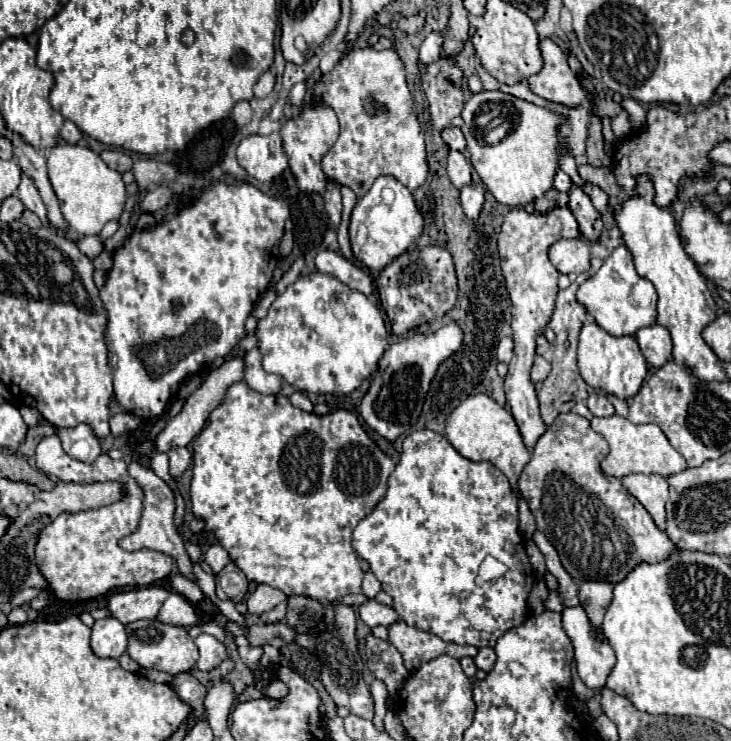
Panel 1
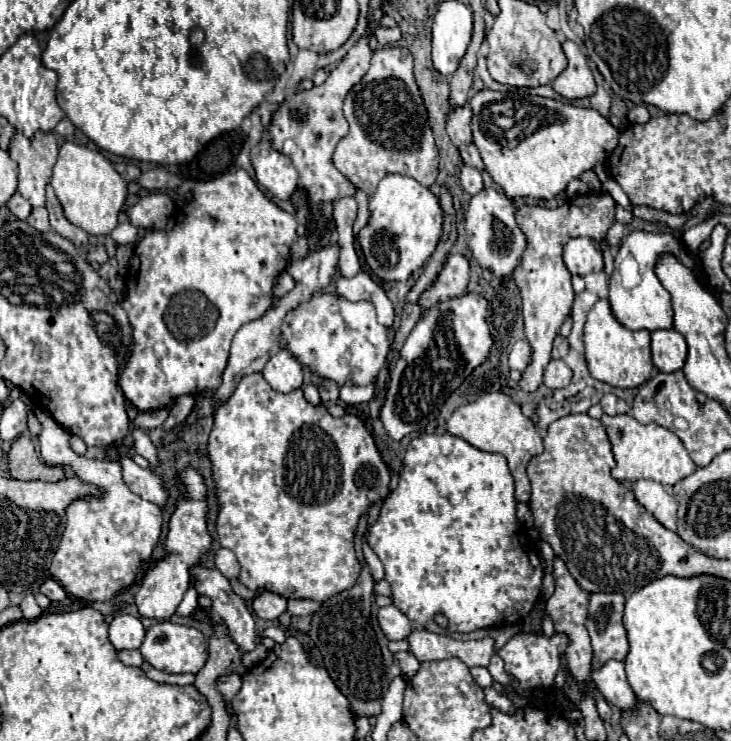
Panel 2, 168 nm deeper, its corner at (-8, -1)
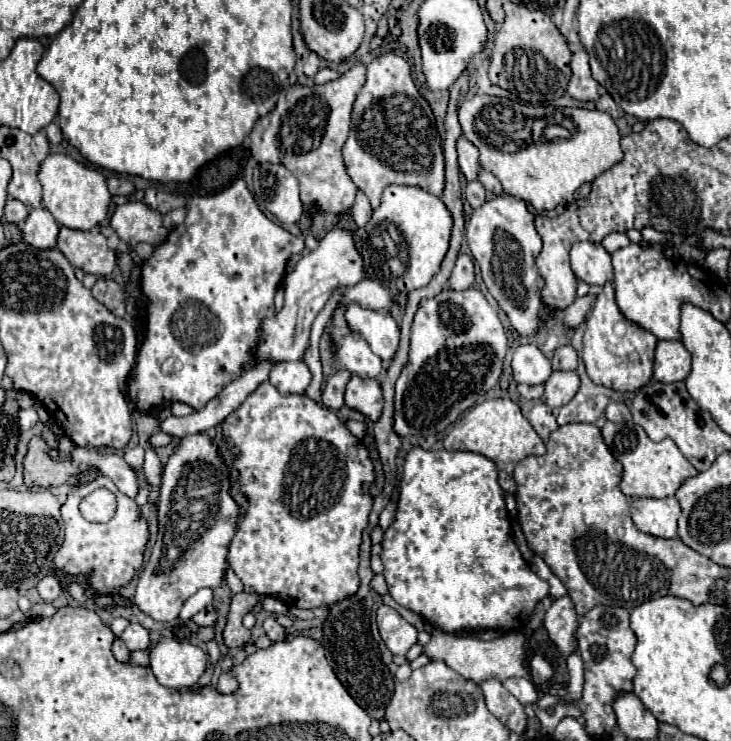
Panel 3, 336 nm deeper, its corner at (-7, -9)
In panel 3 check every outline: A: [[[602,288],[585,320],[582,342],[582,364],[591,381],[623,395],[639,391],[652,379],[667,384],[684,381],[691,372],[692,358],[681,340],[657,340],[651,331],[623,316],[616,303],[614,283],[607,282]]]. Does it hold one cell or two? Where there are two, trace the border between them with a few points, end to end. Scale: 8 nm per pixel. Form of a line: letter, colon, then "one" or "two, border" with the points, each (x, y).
A: two, border (658, 340), (653, 358), (653, 378)

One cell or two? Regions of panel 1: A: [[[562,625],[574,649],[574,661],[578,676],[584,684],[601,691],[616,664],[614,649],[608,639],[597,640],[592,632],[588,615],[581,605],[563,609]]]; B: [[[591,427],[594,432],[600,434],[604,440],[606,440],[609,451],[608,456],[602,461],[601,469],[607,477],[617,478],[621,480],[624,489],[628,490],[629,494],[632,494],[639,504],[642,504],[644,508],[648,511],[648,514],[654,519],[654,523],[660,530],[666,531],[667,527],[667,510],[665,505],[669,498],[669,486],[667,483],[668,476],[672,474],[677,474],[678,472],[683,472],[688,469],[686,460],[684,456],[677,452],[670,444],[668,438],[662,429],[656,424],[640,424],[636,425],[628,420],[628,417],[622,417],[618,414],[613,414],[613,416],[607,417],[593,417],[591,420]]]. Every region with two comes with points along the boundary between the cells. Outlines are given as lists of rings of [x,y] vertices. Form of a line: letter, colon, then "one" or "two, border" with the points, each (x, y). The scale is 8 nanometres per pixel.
A: one
B: two, border (620, 479), (630, 473), (658, 473), (666, 479)

